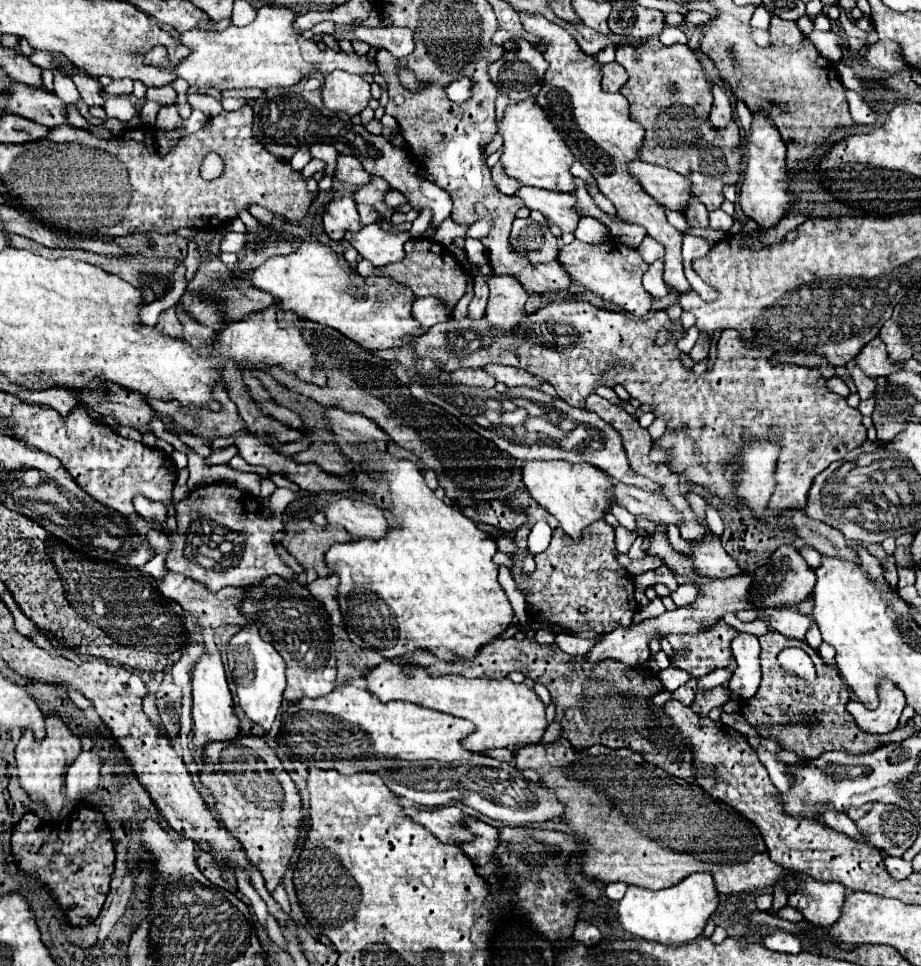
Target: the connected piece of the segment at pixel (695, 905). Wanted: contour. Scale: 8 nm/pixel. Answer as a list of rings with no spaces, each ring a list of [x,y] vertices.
[[[696,872],[686,876],[682,882],[662,890],[628,886],[628,892],[618,902],[616,920],[626,932],[642,940],[654,940],[662,944],[686,944],[702,934],[704,924],[708,922],[716,906],[718,906],[718,892],[714,888],[712,874]]]

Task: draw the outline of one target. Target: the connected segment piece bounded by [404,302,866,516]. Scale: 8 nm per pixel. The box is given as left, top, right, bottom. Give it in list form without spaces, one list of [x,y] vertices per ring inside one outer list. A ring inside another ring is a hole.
[[[552,302],[538,312],[526,316],[522,326],[518,326],[512,334],[498,334],[490,330],[486,318],[480,318],[478,322],[464,318],[460,322],[448,320],[432,326],[428,332],[424,332],[420,338],[410,338],[406,348],[414,352],[416,358],[430,358],[434,364],[440,366],[444,372],[454,372],[458,368],[480,368],[484,364],[506,364],[524,368],[534,376],[540,376],[548,380],[554,388],[558,398],[568,402],[574,408],[584,408],[584,400],[588,394],[594,392],[596,386],[614,386],[622,384],[626,392],[652,406],[652,414],[668,416],[666,432],[654,440],[652,448],[664,450],[670,454],[670,470],[676,474],[688,478],[690,482],[702,486],[706,492],[720,498],[730,510],[748,510],[740,498],[736,498],[736,476],[740,470],[740,464],[734,462],[744,452],[744,436],[750,436],[754,440],[770,440],[780,446],[780,460],[774,472],[776,478],[776,490],[768,502],[768,512],[774,516],[780,516],[786,510],[804,510],[808,490],[814,482],[814,478],[830,466],[834,460],[842,460],[850,450],[862,446],[866,442],[866,428],[862,426],[862,414],[856,408],[850,408],[842,396],[832,394],[824,386],[824,378],[818,370],[810,370],[804,366],[794,364],[780,364],[772,366],[768,358],[774,354],[768,350],[768,346],[746,346],[746,342],[740,340],[736,330],[724,330],[718,344],[718,360],[714,368],[702,376],[696,376],[692,370],[686,370],[680,364],[680,352],[676,348],[676,340],[682,336],[684,328],[680,322],[672,324],[668,316],[660,310],[654,312],[652,318],[646,320],[634,320],[630,316],[624,316],[622,312],[610,312],[592,306],[590,302]],[[660,328],[672,330],[672,338],[664,346],[654,346],[656,332]]]

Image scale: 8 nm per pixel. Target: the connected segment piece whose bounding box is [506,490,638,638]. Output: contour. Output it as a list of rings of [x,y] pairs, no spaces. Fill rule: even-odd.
[[[520,490],[514,498],[508,498],[506,504],[526,514],[526,524],[518,532],[514,532],[514,542],[518,546],[518,552],[512,556],[514,566],[518,566],[516,562],[520,560],[520,552],[522,558],[530,554],[526,542],[530,528],[538,520],[546,520],[554,530],[550,546],[542,554],[534,556],[536,572],[526,578],[514,578],[516,586],[526,596],[526,612],[534,610],[534,618],[548,620],[550,624],[560,626],[564,632],[572,632],[580,638],[598,638],[602,634],[612,632],[614,628],[632,624],[632,616],[638,610],[638,602],[634,598],[632,578],[620,564],[616,564],[614,528],[610,524],[606,524],[604,520],[592,522],[586,528],[586,534],[582,534],[580,542],[574,542],[550,514],[528,496],[526,490]],[[580,608],[586,608],[586,612],[582,612]]]

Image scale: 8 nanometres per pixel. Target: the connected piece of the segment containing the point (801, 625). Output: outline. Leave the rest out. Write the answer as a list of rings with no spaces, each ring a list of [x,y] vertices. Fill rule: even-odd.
[[[780,608],[780,610],[770,610],[768,614],[768,626],[776,632],[780,632],[786,638],[796,638],[804,640],[806,632],[812,626],[812,618],[806,614],[800,614],[794,608]]]

